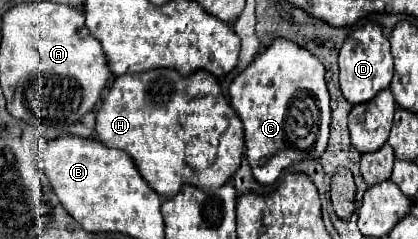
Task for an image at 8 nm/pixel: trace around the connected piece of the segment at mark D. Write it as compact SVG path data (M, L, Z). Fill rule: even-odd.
M365 24L357 28L339 50L339 84L349 104L363 104L377 92L385 90L393 78L393 58L389 52L389 40L383 36L379 24Z

